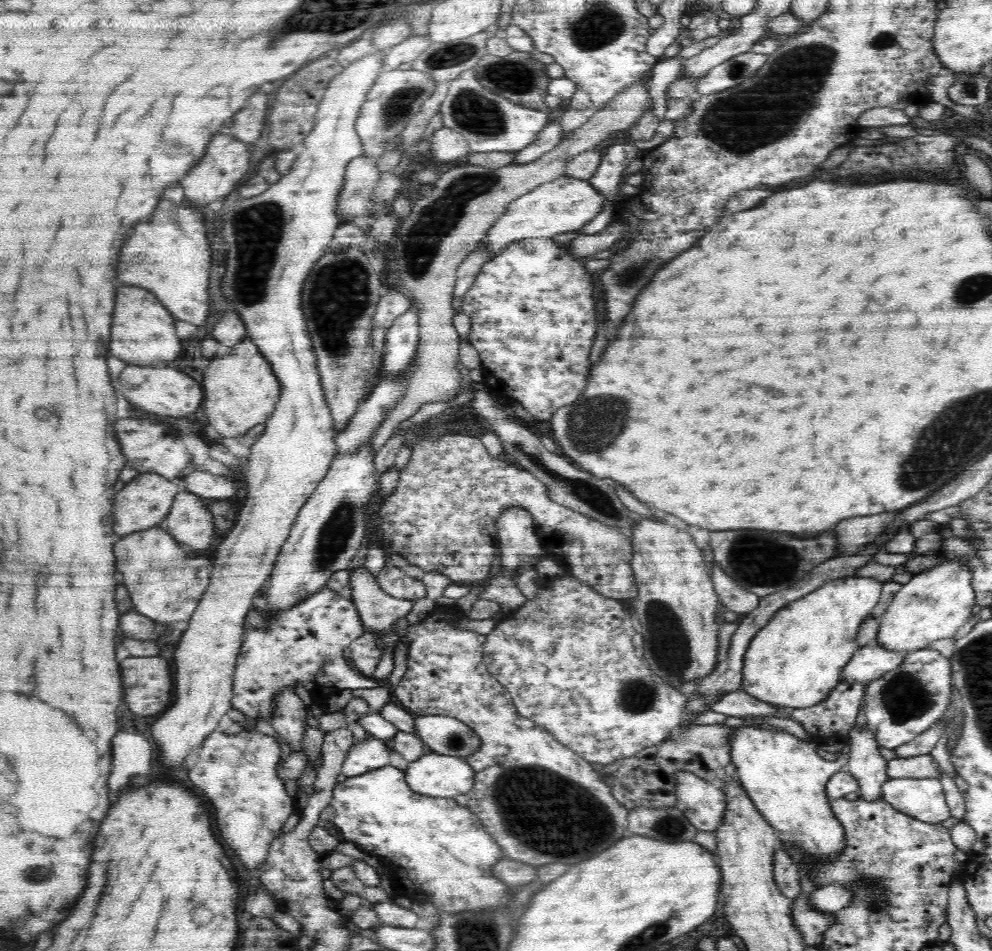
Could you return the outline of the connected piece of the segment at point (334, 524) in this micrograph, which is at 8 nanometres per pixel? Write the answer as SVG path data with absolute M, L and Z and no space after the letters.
M366 441L357 451L351 453L336 453L332 459L328 472L320 481L317 489L311 497L302 505L298 516L290 529L286 542L282 545L276 557L275 567L272 569L269 580L264 586L263 600L260 610L263 612L280 612L292 609L300 605L304 599L310 598L318 590L322 590L334 572L347 570L360 550L360 542L366 534L366 512L370 500L375 493L378 493L378 476L374 474L374 447L372 441Z

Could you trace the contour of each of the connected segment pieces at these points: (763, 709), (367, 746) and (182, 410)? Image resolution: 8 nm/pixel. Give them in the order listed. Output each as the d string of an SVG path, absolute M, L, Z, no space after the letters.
M742 688L720 696L710 710L734 716L734 718L766 718L766 716L785 716L785 708L779 708L769 702L762 702L748 694Z
M369 735L366 740L356 741L348 750L341 773L347 778L360 776L389 764L388 746L385 742Z
M128 366L120 376L118 382L122 386L122 396L134 404L136 408L142 408L146 412L154 412L160 416L186 416L196 412L202 406L204 390L202 386L186 376L184 372L178 372L168 366Z

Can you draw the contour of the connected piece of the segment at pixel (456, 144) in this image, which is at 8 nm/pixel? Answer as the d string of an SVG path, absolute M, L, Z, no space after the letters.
M443 127L436 130L431 139L433 157L440 163L458 161L460 157L470 152L462 133Z

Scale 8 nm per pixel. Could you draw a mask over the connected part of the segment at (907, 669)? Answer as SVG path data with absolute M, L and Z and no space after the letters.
M924 648L906 653L899 668L868 683L863 698L867 729L874 734L878 747L894 751L938 721L948 726L953 717L948 708L952 702L951 674L950 661L943 653Z

